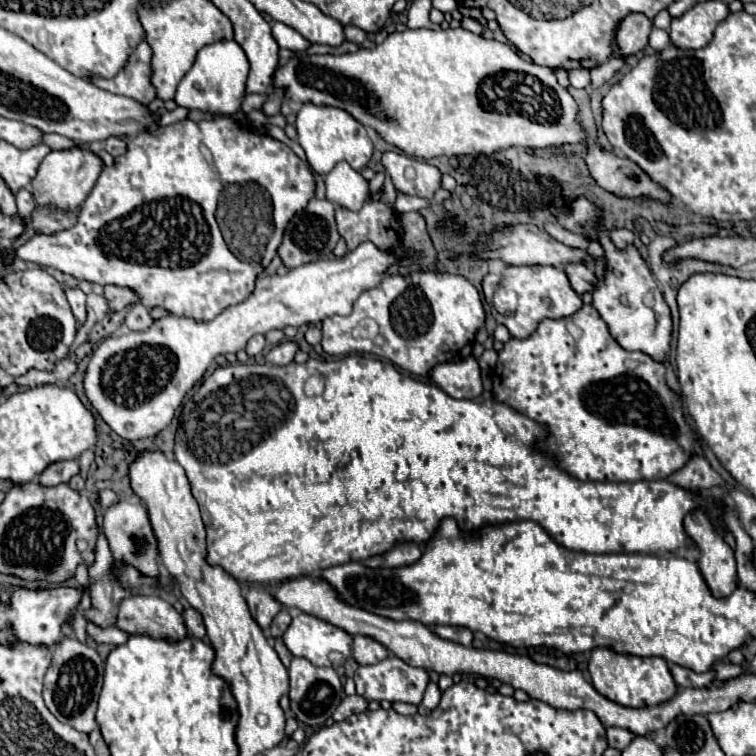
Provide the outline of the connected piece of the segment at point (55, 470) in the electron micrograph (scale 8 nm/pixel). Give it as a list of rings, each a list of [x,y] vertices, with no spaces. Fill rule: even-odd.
[[[59,461],[59,463],[53,463],[51,467],[47,467],[47,471],[43,471],[43,475],[39,477],[39,483],[43,483],[43,485],[69,483],[71,477],[75,477],[79,473],[81,473],[81,467],[77,461]]]

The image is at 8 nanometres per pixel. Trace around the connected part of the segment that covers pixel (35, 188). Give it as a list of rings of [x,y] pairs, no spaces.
[[[69,149],[69,151],[51,151],[39,165],[35,179],[31,181],[31,193],[35,197],[35,205],[51,209],[51,211],[75,211],[79,203],[89,195],[95,185],[103,163],[91,151]]]

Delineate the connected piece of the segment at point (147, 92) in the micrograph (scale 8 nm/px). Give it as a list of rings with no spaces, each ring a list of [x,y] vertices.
[[[141,41],[131,51],[125,67],[115,77],[105,79],[105,77],[93,75],[87,81],[97,85],[99,89],[105,89],[105,91],[111,91],[115,95],[135,99],[137,103],[145,105],[145,103],[155,99],[155,89],[149,83],[149,73],[151,73],[149,61],[151,61],[151,47],[145,41]]]

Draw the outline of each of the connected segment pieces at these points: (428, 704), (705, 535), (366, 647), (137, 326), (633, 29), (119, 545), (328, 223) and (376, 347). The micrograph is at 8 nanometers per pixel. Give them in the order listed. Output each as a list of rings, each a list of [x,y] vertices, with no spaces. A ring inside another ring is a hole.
[[[429,683],[425,697],[421,701],[421,707],[427,709],[427,711],[433,711],[439,705],[439,699],[441,699],[441,689],[437,687],[437,683]]]
[[[693,511],[685,519],[685,531],[701,551],[699,567],[713,595],[729,595],[737,583],[733,549],[715,531],[705,511]]]
[[[365,635],[353,637],[351,653],[359,665],[373,665],[373,663],[379,663],[379,659],[385,659],[389,655],[389,651],[381,643],[377,643],[375,639],[365,637]]]
[[[137,301],[131,305],[127,317],[125,317],[125,325],[131,329],[131,331],[145,331],[147,327],[151,327],[153,319],[149,315],[149,311]]]
[[[639,13],[627,15],[615,29],[615,53],[613,57],[631,57],[641,51],[649,41],[649,31],[653,23]]]
[[[125,499],[117,501],[115,505],[111,505],[105,511],[103,529],[105,529],[111,553],[117,559],[117,563],[131,565],[145,577],[151,577],[151,579],[159,577],[159,545],[157,545],[157,537],[153,533],[145,505],[131,503],[131,501],[125,501]]]
[[[311,199],[309,205],[299,215],[295,215],[291,223],[287,225],[283,243],[279,247],[279,255],[285,267],[293,269],[311,261],[331,259],[337,241],[339,241],[339,233],[337,233],[335,219],[333,219],[333,205],[327,199]]]
[[[417,271],[413,277],[385,277],[377,287],[359,295],[351,315],[323,319],[321,347],[329,355],[373,353],[413,375],[427,375],[439,363],[467,359],[473,351],[475,333],[483,325],[485,311],[481,297],[465,277],[439,271]],[[365,317],[375,319],[379,325],[379,335],[375,339],[355,339],[351,335],[351,329]]]

